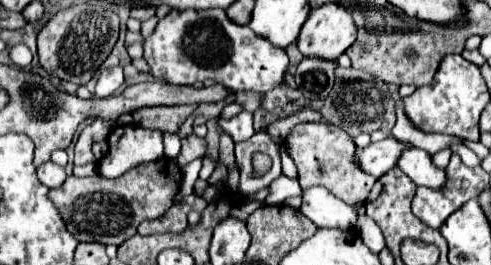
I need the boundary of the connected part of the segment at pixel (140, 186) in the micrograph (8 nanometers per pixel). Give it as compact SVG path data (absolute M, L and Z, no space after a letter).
M163 158L157 162L141 164L115 180L103 178L99 174L91 178L69 176L59 188L49 192L49 198L61 212L67 230L79 242L119 246L123 240L137 234L137 226L143 220L155 220L171 208L173 196L179 192L181 182L183 176L179 166L173 160Z

